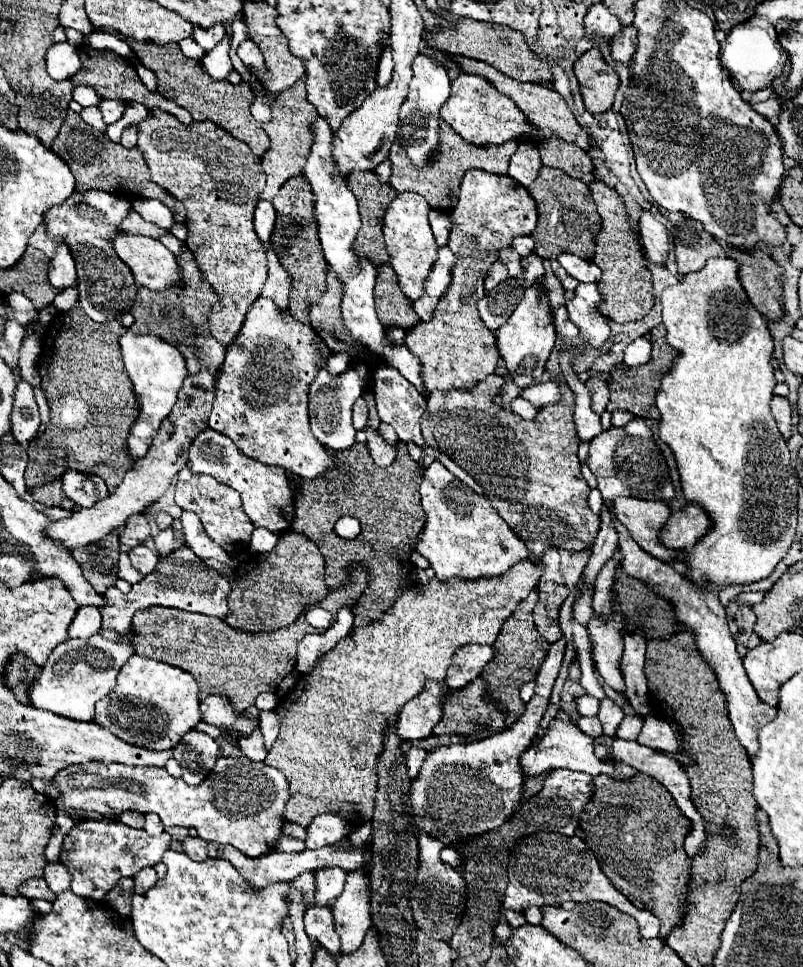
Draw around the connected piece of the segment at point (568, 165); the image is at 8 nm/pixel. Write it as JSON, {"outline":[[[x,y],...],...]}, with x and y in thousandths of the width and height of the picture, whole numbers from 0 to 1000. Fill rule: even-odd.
{"outline":[[[680,144],[670,148],[670,156],[675,162],[675,171],[700,175],[710,183],[725,183],[740,177],[740,169],[732,158],[717,150],[710,150],[700,144]]]}

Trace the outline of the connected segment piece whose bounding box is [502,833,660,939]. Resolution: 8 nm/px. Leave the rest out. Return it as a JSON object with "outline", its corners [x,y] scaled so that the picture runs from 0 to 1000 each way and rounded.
{"outline":[[[670,861],[648,870],[645,880],[635,886],[633,892],[633,919],[628,926],[628,940],[653,942],[660,936],[697,936],[702,932],[755,932],[775,944],[787,946],[797,957],[797,967],[809,971],[822,963],[822,950],[812,946],[807,940],[790,938],[750,903],[740,882],[730,876],[730,872],[715,863],[702,866],[695,861]]]}

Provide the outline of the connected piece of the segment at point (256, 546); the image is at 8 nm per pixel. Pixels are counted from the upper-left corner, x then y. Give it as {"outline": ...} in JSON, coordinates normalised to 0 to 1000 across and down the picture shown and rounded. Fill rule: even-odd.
{"outline":[[[321,545],[321,547],[316,547],[316,551],[314,551],[311,568],[314,568],[314,572],[331,572],[331,570],[336,570],[344,562],[346,562],[346,553],[339,553],[339,549],[329,549],[326,545]]]}

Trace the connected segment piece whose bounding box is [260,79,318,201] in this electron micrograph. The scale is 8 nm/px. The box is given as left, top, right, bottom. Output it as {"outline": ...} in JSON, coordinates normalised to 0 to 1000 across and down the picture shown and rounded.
{"outline":[[[371,82],[361,92],[349,94],[349,100],[344,100],[344,107],[339,107],[339,125],[329,129],[329,135],[336,142],[336,154],[326,162],[326,175],[331,179],[331,193],[324,200],[324,206],[339,208],[349,193],[364,185],[364,181],[376,181],[379,169],[384,164],[384,156],[389,154],[389,133],[386,129],[396,123],[396,115],[384,107],[381,102],[381,90],[379,82]]]}

